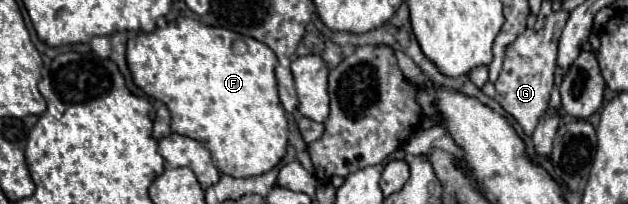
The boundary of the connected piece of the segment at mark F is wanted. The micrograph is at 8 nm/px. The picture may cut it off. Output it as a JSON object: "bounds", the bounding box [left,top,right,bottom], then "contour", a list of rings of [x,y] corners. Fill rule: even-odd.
{"bounds":[128,17,288,177],"contour":[[[180,17],[164,29],[138,33],[128,39],[128,67],[134,83],[150,97],[166,103],[172,115],[172,131],[200,141],[212,155],[216,169],[230,177],[254,177],[274,169],[286,155],[288,119],[278,99],[276,87],[276,55],[264,43],[238,35],[222,27],[210,27],[190,17]]]}

